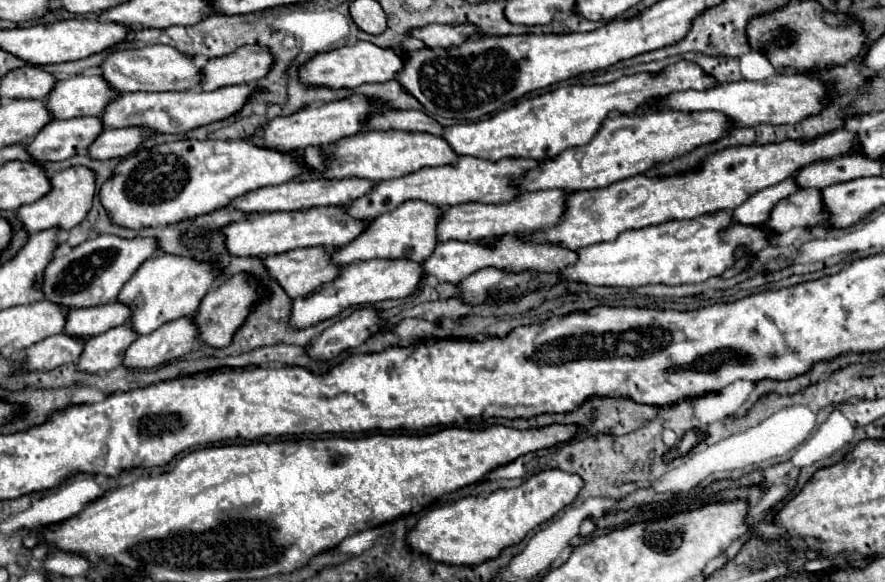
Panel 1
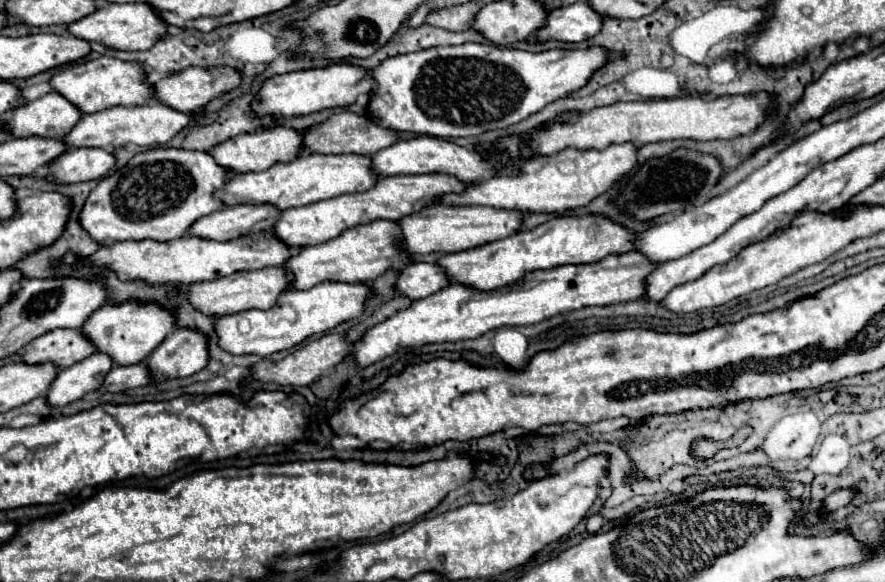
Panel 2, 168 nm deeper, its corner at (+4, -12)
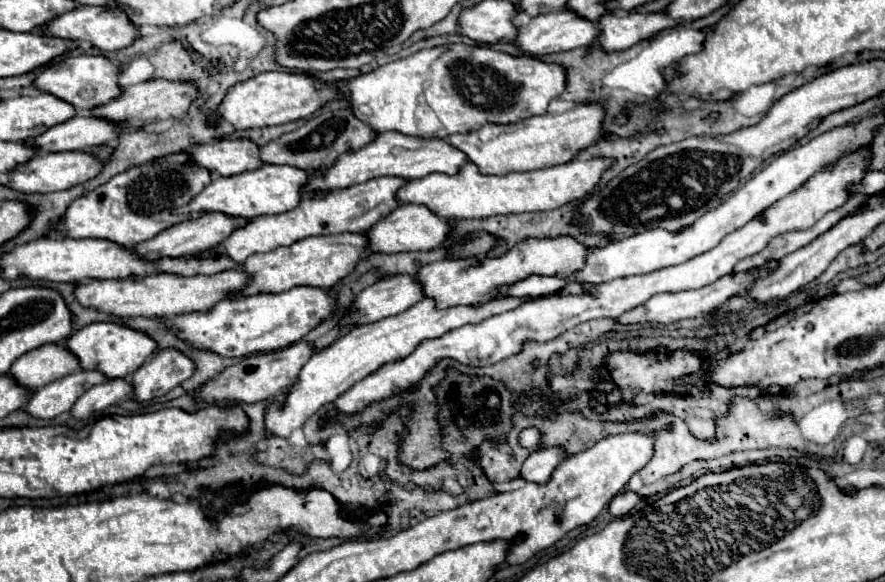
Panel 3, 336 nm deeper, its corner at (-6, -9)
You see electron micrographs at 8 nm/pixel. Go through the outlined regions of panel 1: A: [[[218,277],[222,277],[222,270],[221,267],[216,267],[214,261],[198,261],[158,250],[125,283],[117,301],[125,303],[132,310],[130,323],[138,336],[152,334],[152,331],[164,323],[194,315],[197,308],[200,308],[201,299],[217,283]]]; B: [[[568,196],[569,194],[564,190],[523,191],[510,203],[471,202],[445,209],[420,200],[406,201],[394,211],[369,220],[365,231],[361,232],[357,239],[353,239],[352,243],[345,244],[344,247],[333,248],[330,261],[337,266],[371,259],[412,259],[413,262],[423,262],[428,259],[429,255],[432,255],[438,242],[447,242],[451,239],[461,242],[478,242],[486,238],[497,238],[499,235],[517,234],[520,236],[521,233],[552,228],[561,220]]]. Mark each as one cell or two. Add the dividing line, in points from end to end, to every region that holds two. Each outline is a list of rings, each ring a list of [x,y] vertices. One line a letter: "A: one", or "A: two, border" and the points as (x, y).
A: one
B: two, border (444, 209), (436, 222), (436, 237), (438, 241)

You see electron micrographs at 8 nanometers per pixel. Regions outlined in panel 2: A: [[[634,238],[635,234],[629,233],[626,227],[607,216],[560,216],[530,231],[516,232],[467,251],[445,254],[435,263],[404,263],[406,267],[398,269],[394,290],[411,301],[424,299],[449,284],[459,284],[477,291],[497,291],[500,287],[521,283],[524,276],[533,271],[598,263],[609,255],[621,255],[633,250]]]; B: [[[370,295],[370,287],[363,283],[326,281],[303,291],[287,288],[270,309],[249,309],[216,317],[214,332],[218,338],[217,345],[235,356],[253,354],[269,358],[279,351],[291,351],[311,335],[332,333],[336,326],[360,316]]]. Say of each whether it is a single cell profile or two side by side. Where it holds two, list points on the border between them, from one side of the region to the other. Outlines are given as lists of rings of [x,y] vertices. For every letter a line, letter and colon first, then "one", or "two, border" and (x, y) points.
A: two, border (434, 264), (441, 268), (448, 284)
B: one

